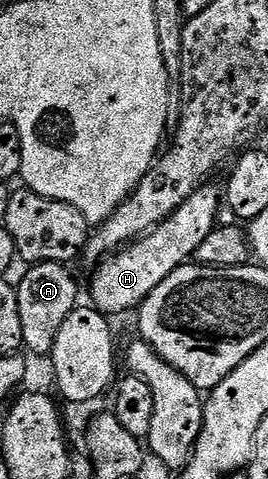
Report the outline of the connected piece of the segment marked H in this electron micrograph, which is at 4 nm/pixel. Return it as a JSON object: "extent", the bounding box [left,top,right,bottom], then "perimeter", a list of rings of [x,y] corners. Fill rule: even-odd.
{"extent":[92,183,223,315],"perimeter":[[[206,183],[194,191],[191,199],[187,199],[187,203],[183,203],[183,207],[179,207],[170,217],[163,219],[163,223],[155,226],[150,233],[145,234],[144,237],[138,237],[136,241],[123,246],[116,253],[109,254],[100,265],[92,270],[92,304],[95,308],[106,315],[129,313],[132,309],[133,312],[140,310],[142,303],[151,295],[151,291],[155,291],[155,287],[159,287],[159,283],[163,283],[163,279],[167,279],[167,275],[174,273],[179,266],[186,264],[190,259],[196,258],[203,239],[207,239],[207,235],[211,235],[211,231],[219,224],[217,212],[220,209],[223,209],[223,197],[218,186],[216,189],[213,183]]]}

